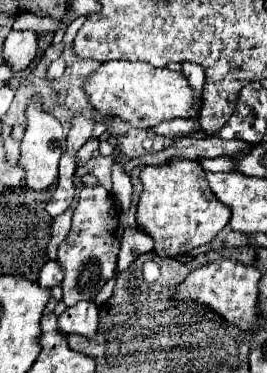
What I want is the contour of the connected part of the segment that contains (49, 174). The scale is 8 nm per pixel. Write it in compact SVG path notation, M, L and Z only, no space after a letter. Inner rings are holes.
M37 97L29 101L25 115L27 115L27 127L25 127L25 137L21 141L19 167L25 169L25 181L31 189L49 189L57 179L57 163L61 157L59 143L63 139L63 127L51 113L43 109Z

